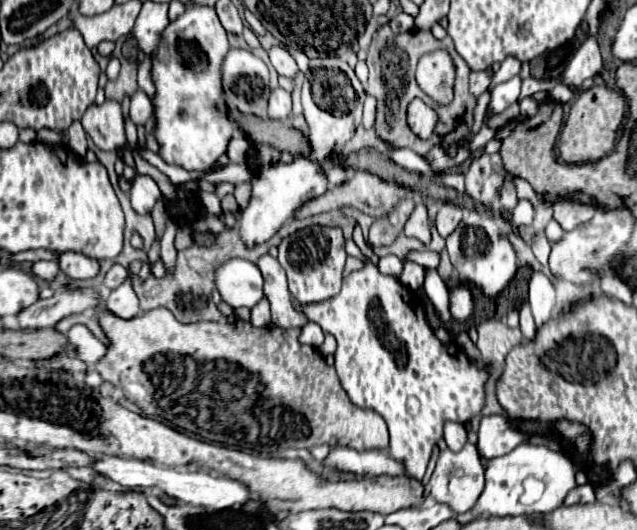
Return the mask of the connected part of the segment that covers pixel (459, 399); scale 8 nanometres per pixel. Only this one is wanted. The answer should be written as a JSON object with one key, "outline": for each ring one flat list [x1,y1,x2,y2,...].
{"outline":[[366,263,364,269,352,271,344,283,342,291,328,299,326,303,304,305,304,315,318,323,324,333,330,333,338,341,338,349,334,353,334,367,342,381,344,391,350,395,352,403,364,409,374,409,380,413,390,431,388,455,404,465,408,477,422,481,430,455,436,443,442,439,442,427,446,421,466,423,474,415,478,415,484,407,484,383,488,373,478,369,462,351,460,345,442,345,432,329,426,323,426,315,422,309,422,301,414,297,408,287,404,287,398,279,384,275,372,263]]}

